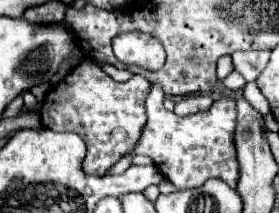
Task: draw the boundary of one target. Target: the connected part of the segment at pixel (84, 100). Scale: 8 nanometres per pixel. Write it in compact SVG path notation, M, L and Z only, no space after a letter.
M81 61L65 79L61 79L47 93L41 109L41 121L53 131L73 131L81 135L81 139L87 143L87 157L83 161L85 173L105 175L109 167L113 167L139 141L141 129L145 127L145 97L149 95L149 89L151 83L147 79L131 79L127 83L117 83L99 65L91 61Z

